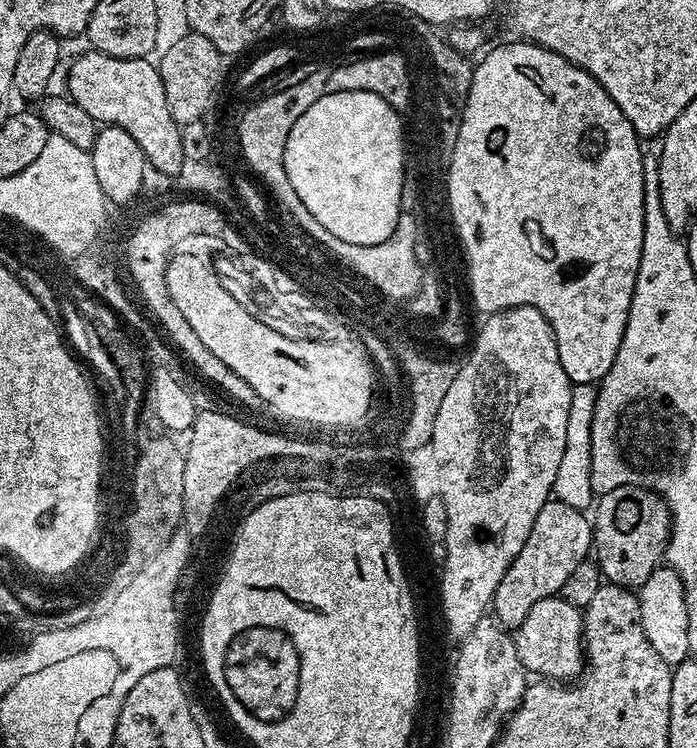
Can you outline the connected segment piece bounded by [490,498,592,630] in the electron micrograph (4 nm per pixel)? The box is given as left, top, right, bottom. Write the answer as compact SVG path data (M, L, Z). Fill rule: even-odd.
M555 498L548 499L542 510L538 510L538 518L534 518L534 526L522 550L518 550L518 558L510 562L510 570L502 574L502 582L498 582L498 590L494 590L490 612L497 624L509 630L522 626L531 608L542 602L542 598L557 595L566 578L570 578L574 566L589 559L592 552L592 521L584 515L581 509L566 506L566 502Z

